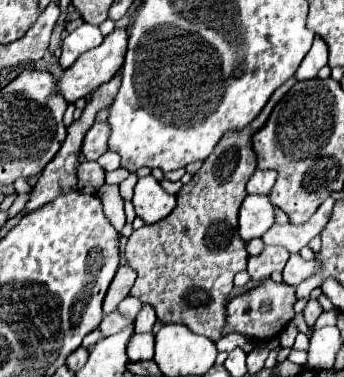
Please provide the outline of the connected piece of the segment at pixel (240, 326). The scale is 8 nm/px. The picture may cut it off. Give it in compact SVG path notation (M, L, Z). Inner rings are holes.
M264 280L260 286L234 296L226 304L226 324L222 330L222 336L230 332L238 332L256 340L270 340L278 336L284 326L294 318L294 304L296 304L296 288L288 286L286 282L274 282Z

